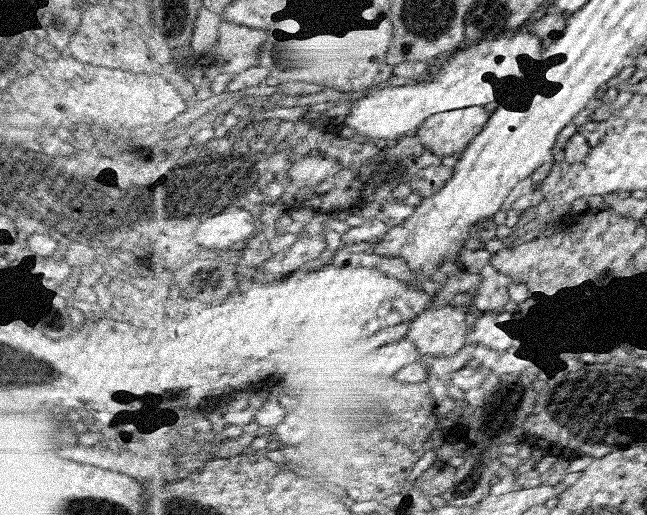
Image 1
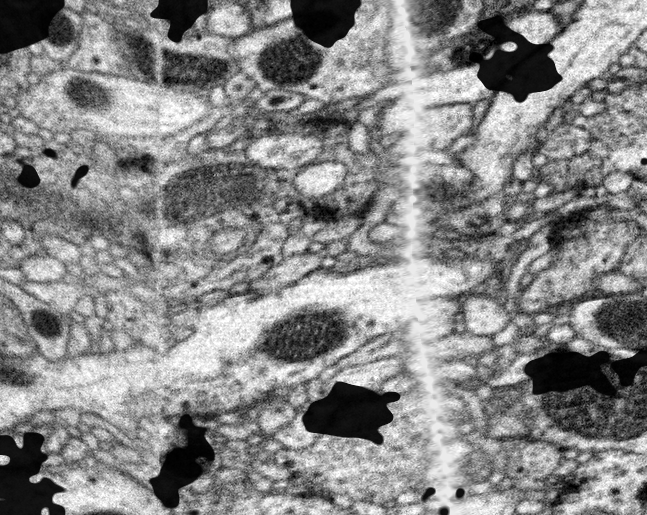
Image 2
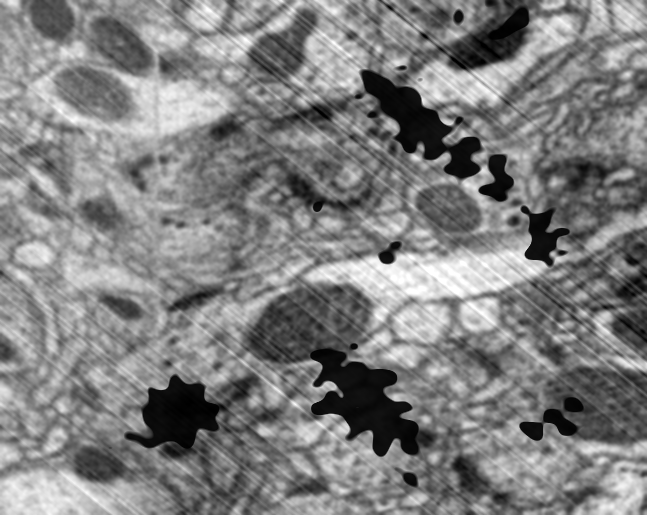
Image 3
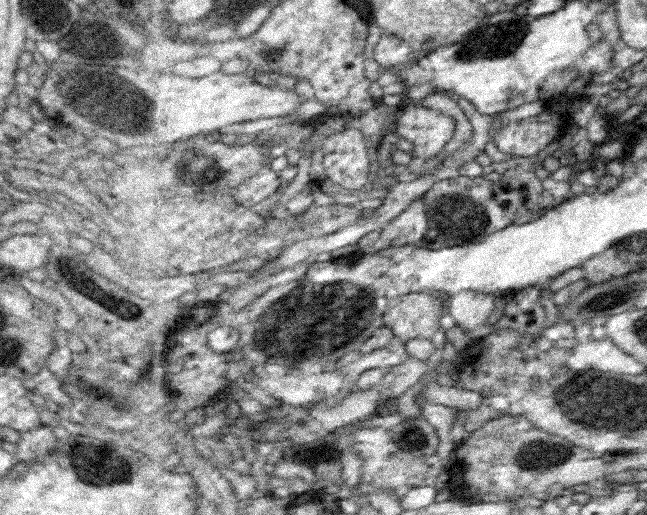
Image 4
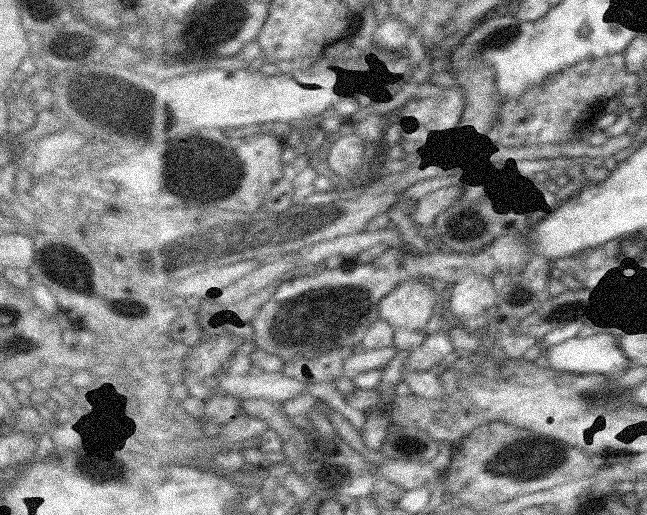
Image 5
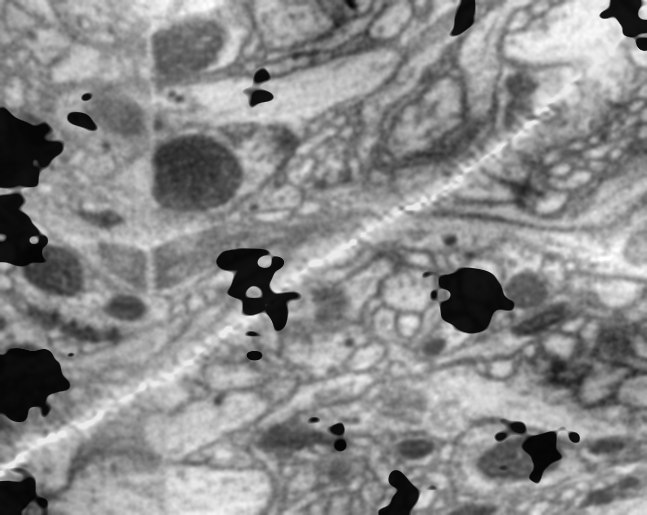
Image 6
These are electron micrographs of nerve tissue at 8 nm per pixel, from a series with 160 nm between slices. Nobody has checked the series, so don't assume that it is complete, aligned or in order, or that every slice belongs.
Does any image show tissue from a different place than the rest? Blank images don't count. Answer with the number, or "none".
none

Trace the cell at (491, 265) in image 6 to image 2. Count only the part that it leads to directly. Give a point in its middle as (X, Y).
(484, 316)

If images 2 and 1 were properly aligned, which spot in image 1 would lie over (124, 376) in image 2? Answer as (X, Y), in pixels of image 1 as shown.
(123, 369)

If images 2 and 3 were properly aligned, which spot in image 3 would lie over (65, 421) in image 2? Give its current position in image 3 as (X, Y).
(64, 414)

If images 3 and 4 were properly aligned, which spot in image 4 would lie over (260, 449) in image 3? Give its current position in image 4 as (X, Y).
(260, 449)

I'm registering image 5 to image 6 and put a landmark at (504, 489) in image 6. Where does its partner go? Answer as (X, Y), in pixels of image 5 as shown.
(497, 494)

